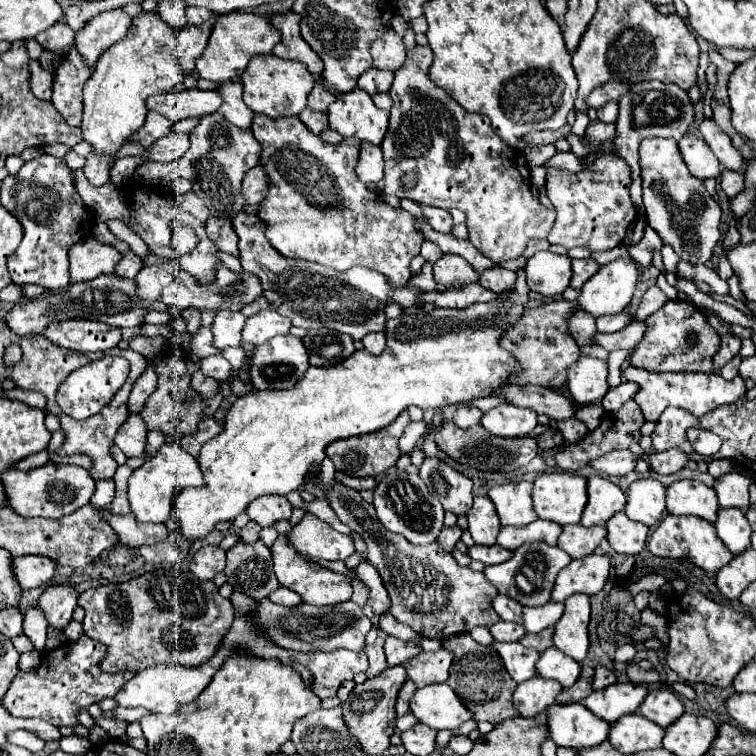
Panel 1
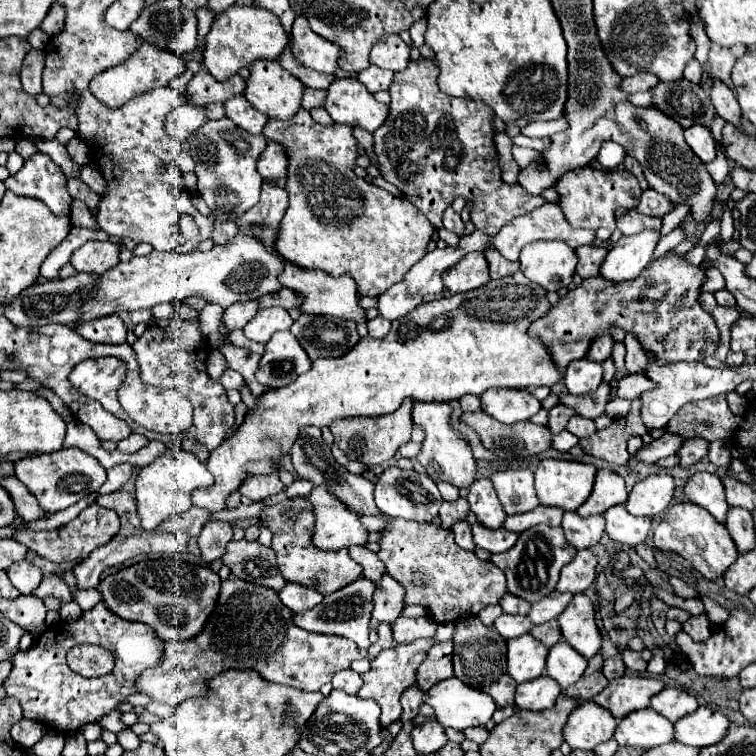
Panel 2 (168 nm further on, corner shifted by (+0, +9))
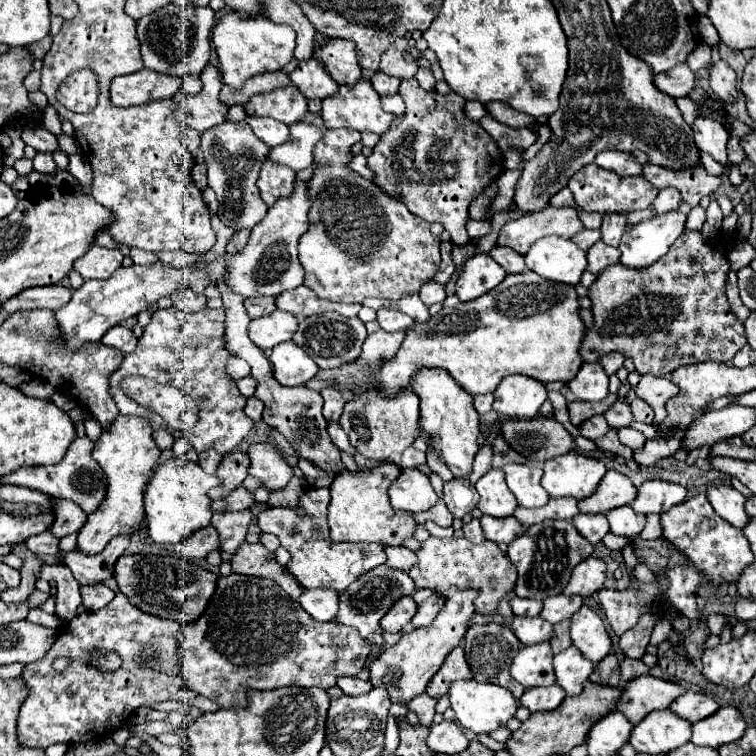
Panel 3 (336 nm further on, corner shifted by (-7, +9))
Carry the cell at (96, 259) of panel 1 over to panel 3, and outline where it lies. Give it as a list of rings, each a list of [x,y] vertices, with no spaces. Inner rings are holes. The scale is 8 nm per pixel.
[[[93,245],[83,257],[75,261],[75,271],[85,279],[109,279],[121,267],[123,255],[119,249],[103,249]]]

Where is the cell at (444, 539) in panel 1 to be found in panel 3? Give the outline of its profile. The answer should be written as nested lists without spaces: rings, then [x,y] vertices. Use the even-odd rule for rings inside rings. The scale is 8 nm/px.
[[[463,477],[463,479],[451,479],[443,485],[443,499],[449,507],[449,511],[463,519],[467,513],[471,513],[479,501],[477,489]]]

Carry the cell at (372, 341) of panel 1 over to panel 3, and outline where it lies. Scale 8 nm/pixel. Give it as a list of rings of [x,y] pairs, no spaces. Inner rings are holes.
[[[383,307],[377,311],[377,323],[383,331],[399,331],[405,327],[413,325],[413,319],[407,317],[405,313],[399,313],[397,309],[391,307]]]

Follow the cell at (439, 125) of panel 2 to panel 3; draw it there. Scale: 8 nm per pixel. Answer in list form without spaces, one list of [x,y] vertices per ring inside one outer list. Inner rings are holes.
[[[405,79],[401,81],[399,95],[405,99],[407,111],[401,119],[395,119],[385,135],[381,135],[381,141],[373,149],[371,157],[367,157],[367,167],[375,173],[375,185],[379,185],[387,195],[395,197],[397,201],[403,201],[407,209],[425,219],[425,221],[437,221],[449,231],[451,241],[455,245],[467,245],[467,231],[465,225],[469,221],[469,205],[471,201],[487,187],[491,181],[497,179],[497,175],[503,173],[503,153],[491,139],[491,135],[479,125],[471,123],[465,117],[463,103],[465,99],[459,95],[439,95],[437,91],[423,91],[417,83],[417,79]]]

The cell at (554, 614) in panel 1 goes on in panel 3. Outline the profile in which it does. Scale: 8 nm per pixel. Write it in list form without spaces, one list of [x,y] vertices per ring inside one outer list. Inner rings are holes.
[[[559,595],[559,597],[547,597],[547,601],[543,601],[543,603],[545,603],[545,607],[541,611],[541,617],[555,625],[555,623],[575,615],[575,611],[583,605],[583,599]]]

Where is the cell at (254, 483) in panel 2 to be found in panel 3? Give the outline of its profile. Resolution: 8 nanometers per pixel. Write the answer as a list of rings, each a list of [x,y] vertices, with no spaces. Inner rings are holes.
[[[273,443],[251,445],[247,455],[251,457],[251,475],[257,477],[269,491],[283,489],[294,476],[292,467]]]

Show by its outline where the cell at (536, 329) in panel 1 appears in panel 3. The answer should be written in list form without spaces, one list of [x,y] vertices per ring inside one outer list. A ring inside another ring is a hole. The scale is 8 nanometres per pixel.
[[[685,231],[675,245],[671,245],[671,253],[659,261],[659,265],[651,265],[651,269],[627,269],[625,265],[609,265],[599,273],[597,281],[589,289],[589,297],[593,301],[595,327],[587,331],[581,357],[585,363],[597,361],[599,357],[619,351],[635,363],[635,369],[645,375],[665,377],[671,375],[681,365],[703,363],[703,361],[733,361],[735,353],[747,343],[743,323],[731,313],[731,305],[727,301],[725,285],[727,273],[731,269],[725,247],[729,249],[735,243],[735,237],[725,233],[717,233],[711,243],[703,239],[701,231]]]

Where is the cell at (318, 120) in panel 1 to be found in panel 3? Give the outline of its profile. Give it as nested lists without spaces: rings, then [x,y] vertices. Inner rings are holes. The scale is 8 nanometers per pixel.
[[[315,57],[301,61],[289,77],[307,99],[325,99],[339,89],[337,81],[333,81],[333,77],[327,73],[327,69],[323,69],[323,65],[319,65],[319,61],[315,61]]]

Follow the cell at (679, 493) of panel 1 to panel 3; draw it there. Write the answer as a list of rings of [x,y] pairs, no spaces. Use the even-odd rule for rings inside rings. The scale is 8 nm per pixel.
[[[719,483],[709,487],[707,491],[709,503],[713,505],[715,513],[719,517],[723,517],[727,523],[731,523],[733,527],[743,529],[749,521],[749,515],[745,513],[745,495],[739,493],[733,485],[729,483]]]

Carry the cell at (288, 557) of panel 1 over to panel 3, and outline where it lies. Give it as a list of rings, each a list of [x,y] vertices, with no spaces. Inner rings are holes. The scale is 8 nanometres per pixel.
[[[309,487],[299,499],[299,505],[307,513],[305,517],[299,517],[293,509],[287,507],[267,507],[257,515],[257,523],[263,533],[277,535],[281,545],[291,553],[291,561],[287,563],[287,569],[305,589],[327,587],[327,589],[335,589],[337,593],[343,593],[359,575],[385,563],[387,555],[385,555],[385,545],[333,543],[327,527],[329,499],[331,499],[329,489]]]

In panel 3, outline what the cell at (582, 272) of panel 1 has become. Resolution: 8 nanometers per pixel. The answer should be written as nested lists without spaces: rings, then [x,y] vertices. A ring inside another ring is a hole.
[[[597,241],[589,251],[587,251],[587,271],[599,275],[605,267],[613,265],[619,261],[619,249],[603,243],[603,241]]]

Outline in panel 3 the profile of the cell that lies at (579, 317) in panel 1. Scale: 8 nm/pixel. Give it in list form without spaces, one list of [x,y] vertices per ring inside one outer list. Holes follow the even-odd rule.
[[[607,353],[607,355],[603,355],[603,357],[599,359],[599,363],[605,367],[605,371],[607,371],[609,375],[617,373],[617,371],[623,367],[623,361],[625,361],[625,357],[623,357],[621,353]]]

